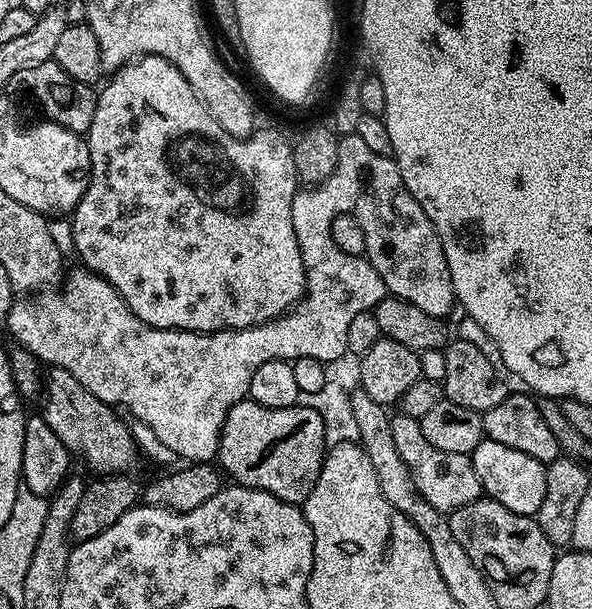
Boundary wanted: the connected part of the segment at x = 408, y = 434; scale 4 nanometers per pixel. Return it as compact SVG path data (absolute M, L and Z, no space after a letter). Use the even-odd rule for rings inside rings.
M401 413L395 414L392 418L392 438L396 441L400 457L404 457L404 465L408 465L412 473L412 481L416 481L416 489L424 501L428 501L428 505L449 513L483 498L480 477L476 475L470 456L464 453L444 453L444 449L436 449L425 439L419 420Z

